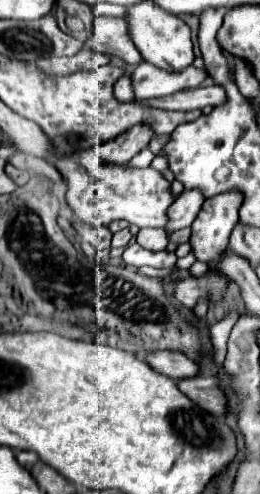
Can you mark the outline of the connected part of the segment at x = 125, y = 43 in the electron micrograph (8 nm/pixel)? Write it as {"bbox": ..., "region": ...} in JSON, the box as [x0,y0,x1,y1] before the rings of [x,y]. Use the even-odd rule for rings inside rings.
{"bbox":[86,16,144,64],"region":[[[96,16],[94,20],[94,32],[92,38],[86,42],[88,48],[108,54],[108,56],[116,56],[120,60],[124,60],[126,64],[142,64],[144,58],[138,52],[136,44],[130,38],[128,32],[128,24],[122,18],[108,18],[108,16]]]}

